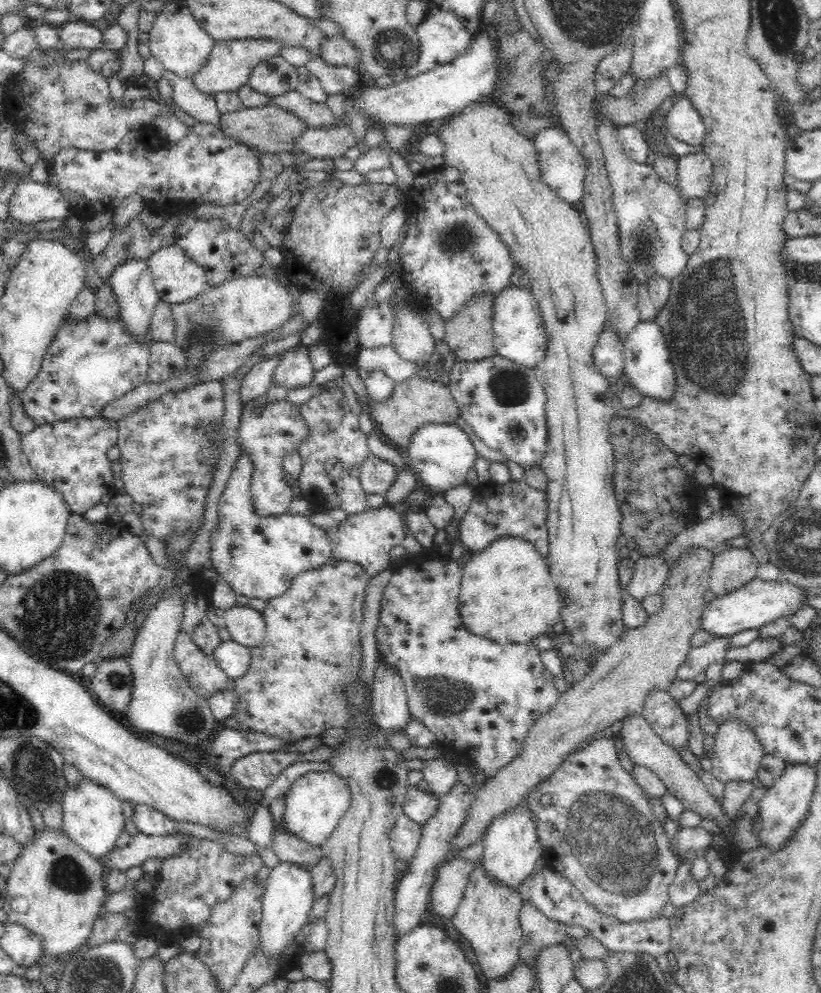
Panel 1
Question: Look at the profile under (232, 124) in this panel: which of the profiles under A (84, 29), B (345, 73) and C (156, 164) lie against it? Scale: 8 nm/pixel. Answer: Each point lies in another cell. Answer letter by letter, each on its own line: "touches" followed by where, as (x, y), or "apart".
A: apart
B: apart
C: touches (227, 135)

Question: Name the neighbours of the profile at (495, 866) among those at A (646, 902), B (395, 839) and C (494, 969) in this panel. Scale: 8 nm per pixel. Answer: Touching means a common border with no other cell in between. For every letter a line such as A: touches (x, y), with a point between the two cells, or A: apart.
A: touches (535, 827)
B: apart
C: touches (494, 877)

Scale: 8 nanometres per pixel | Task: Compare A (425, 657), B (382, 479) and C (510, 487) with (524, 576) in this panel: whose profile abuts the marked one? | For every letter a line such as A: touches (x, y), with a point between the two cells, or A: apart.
A: touches (463, 620)
B: apart
C: touches (517, 537)

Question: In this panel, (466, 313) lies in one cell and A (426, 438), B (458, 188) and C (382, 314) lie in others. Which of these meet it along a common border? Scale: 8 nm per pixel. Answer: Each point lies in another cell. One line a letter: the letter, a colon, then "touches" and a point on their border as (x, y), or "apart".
A: apart
B: touches (467, 301)
C: apart

